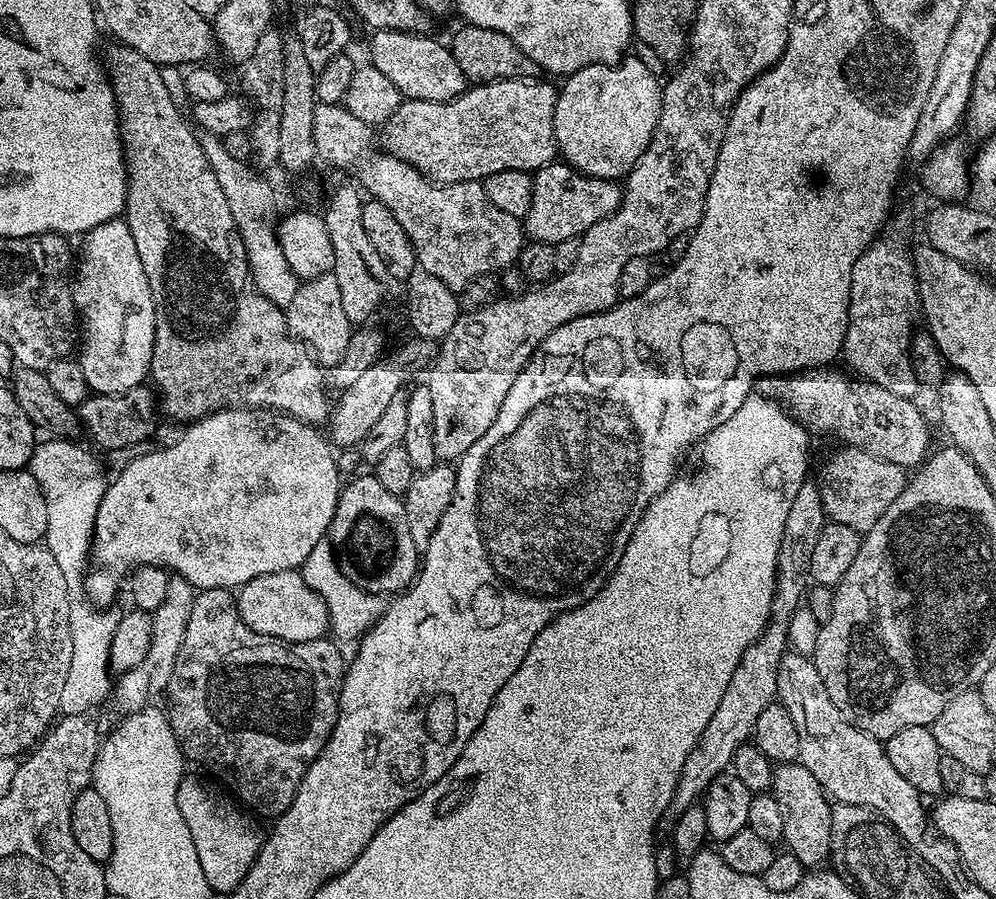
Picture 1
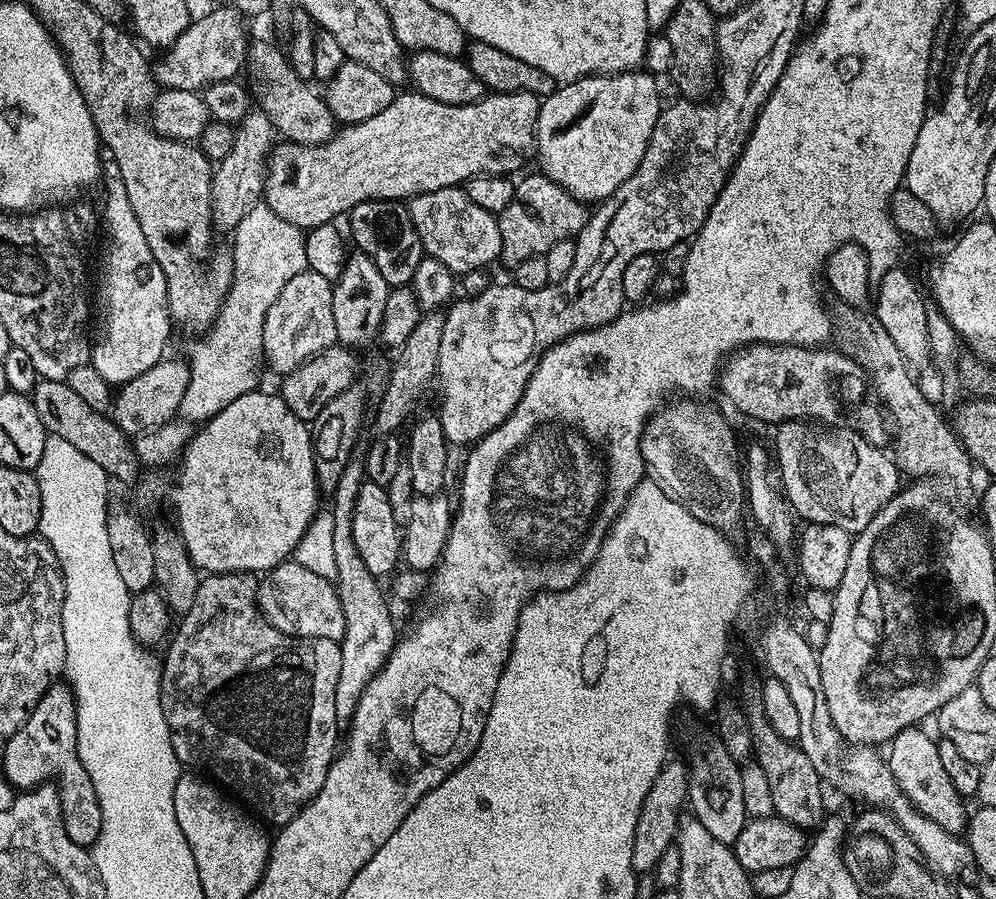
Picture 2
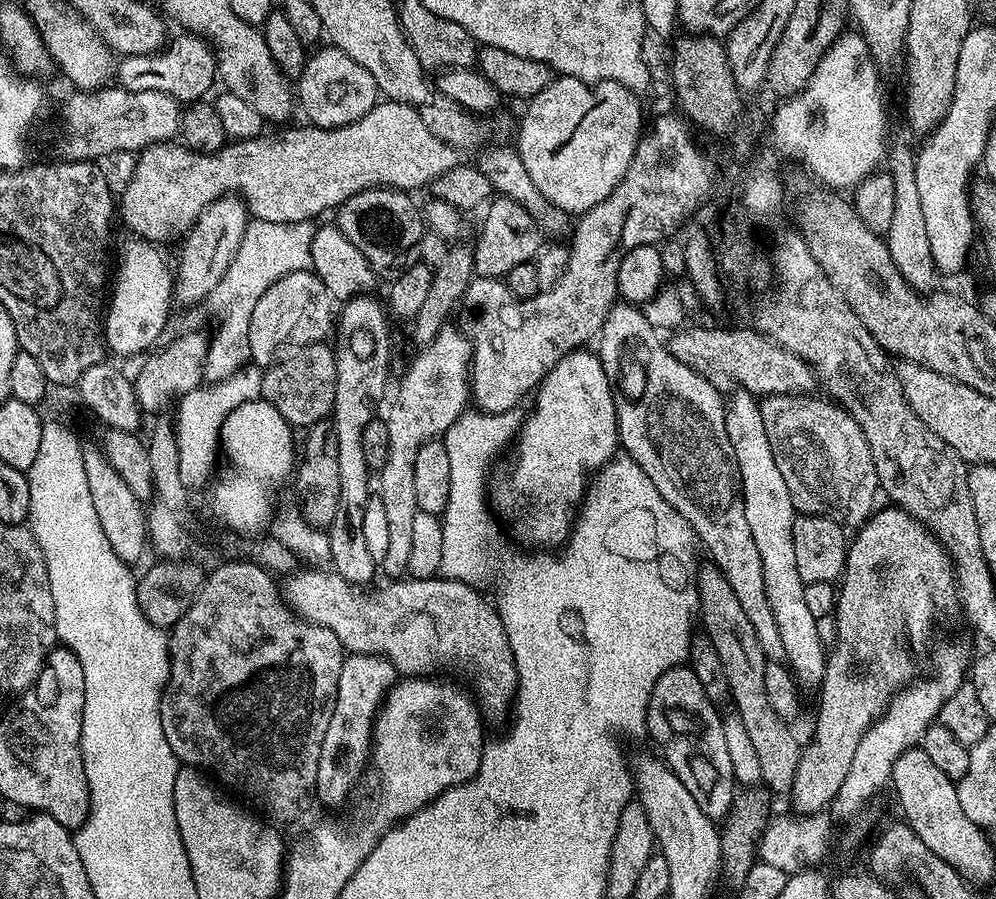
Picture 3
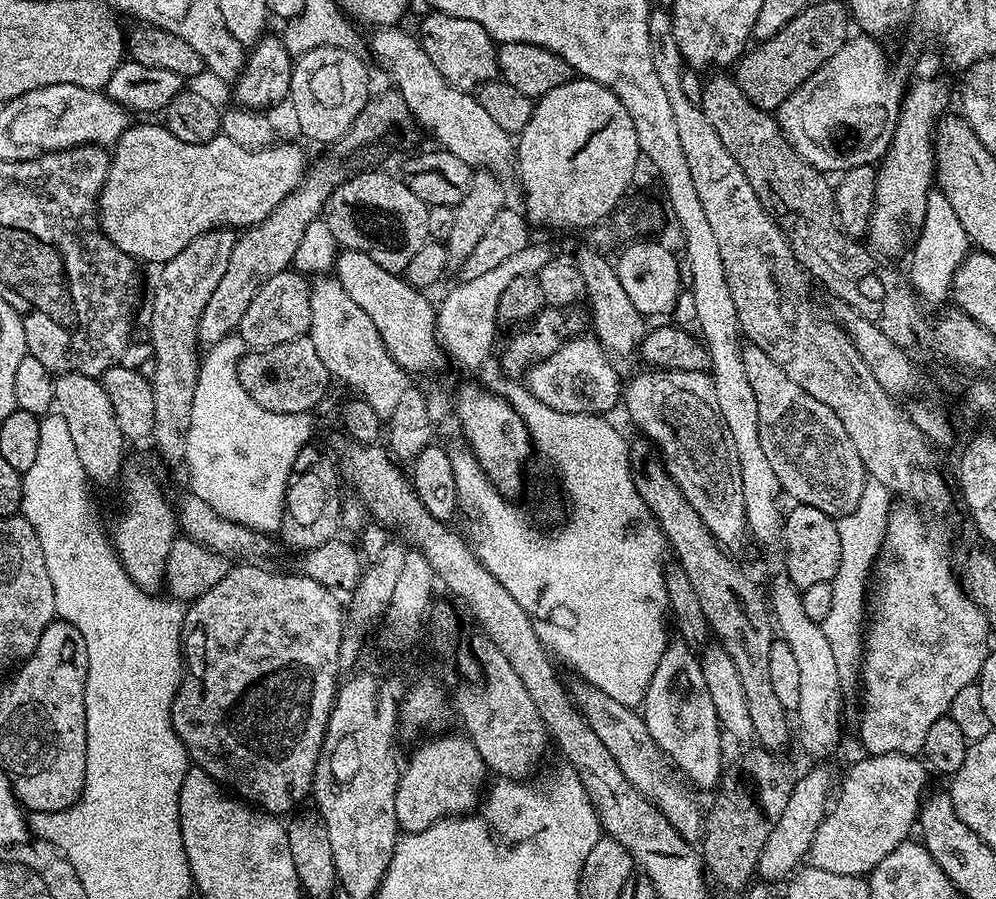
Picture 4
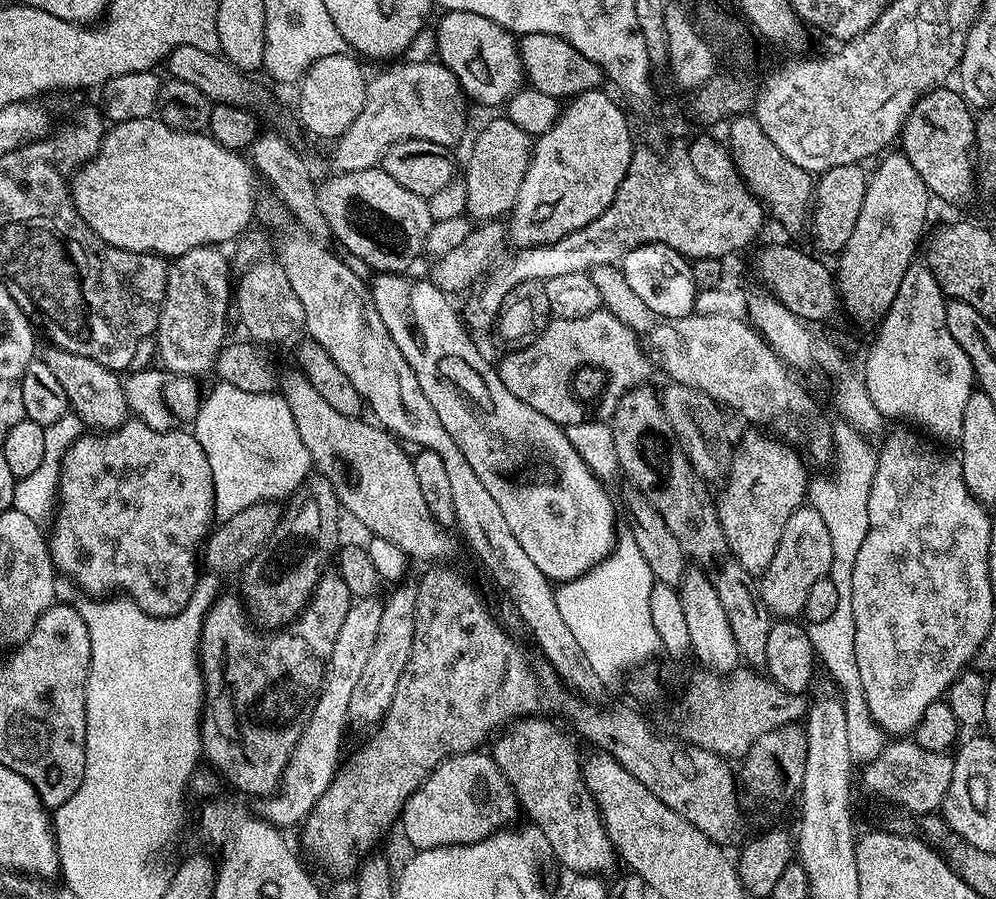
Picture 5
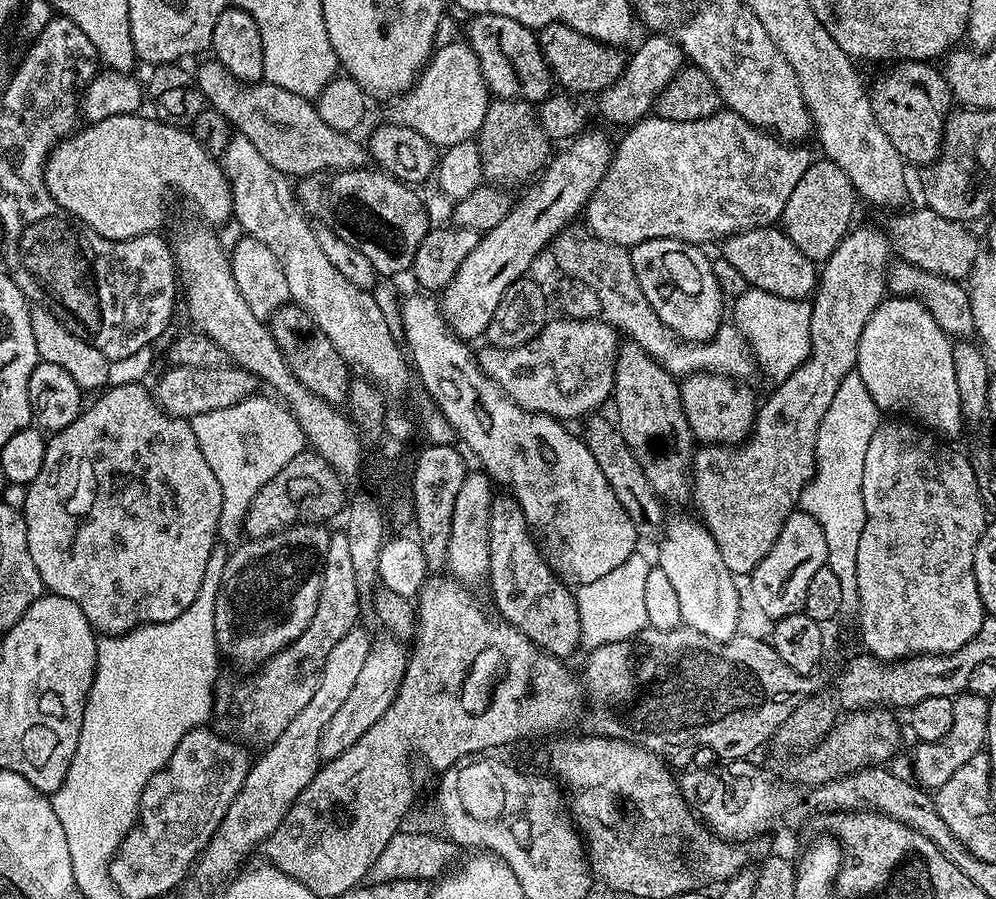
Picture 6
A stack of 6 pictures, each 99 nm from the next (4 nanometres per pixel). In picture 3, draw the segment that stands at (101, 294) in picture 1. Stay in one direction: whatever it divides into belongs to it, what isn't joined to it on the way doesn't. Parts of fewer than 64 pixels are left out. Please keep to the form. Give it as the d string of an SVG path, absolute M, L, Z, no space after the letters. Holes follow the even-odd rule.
M128 238L116 268L114 264L113 288L112 292L110 288L106 315L102 320L104 343L111 355L113 352L116 356L136 356L139 352L155 349L161 343L160 335L168 324L168 315L174 305L174 272L160 252L163 251L147 240Z

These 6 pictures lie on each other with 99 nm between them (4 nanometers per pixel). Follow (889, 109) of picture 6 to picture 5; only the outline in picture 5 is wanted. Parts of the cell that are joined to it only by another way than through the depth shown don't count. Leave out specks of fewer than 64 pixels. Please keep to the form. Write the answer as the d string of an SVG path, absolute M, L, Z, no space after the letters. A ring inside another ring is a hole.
M948 87L933 88L912 107L907 123L900 129L898 144L914 170L922 174L922 182L926 182L935 199L937 196L948 204L960 204L978 188L978 168L974 163L977 117L959 91Z

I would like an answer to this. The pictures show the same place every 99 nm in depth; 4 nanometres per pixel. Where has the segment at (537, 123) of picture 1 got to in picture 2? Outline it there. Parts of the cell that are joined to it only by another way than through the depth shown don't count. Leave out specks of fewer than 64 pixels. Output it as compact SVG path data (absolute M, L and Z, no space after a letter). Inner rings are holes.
M407 90L401 94L393 95L390 106L386 110L378 110L374 118L366 118L357 124L349 124L341 127L336 135L325 144L294 144L291 142L277 143L272 150L272 155L268 157L268 177L264 183L263 199L268 206L278 214L279 218L303 230L311 230L323 224L333 223L337 218L343 217L352 211L354 206L358 206L367 200L399 200L407 202L413 196L426 194L427 192L437 192L443 188L454 188L463 185L465 182L474 179L476 176L499 176L501 174L513 174L529 159L533 159L536 151L536 119L540 113L541 97L529 92L498 92L486 94L478 102L473 104L463 104L462 106L450 106L446 102L434 102L434 98L426 98L421 92Z

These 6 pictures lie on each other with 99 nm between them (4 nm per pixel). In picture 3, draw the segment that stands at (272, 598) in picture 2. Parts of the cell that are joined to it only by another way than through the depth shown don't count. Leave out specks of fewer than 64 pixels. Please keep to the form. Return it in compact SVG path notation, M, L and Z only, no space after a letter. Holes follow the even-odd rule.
M308 566L303 570L297 570L291 574L285 575L282 580L282 595L285 604L292 609L296 615L301 616L304 620L308 620L312 624L322 626L326 630L334 633L334 638L338 638L338 642L344 647L345 653L355 654L358 652L366 652L371 656L384 656L396 667L397 673L403 674L408 678L428 678L433 674L440 674L443 668L457 668L460 672L465 672L472 679L471 691L474 693L474 699L479 707L480 715L485 721L504 720L507 721L510 716L510 705L516 698L516 683L518 682L518 674L516 673L516 663L514 662L514 654L510 650L510 642L508 635L504 629L504 623L500 617L499 611L495 607L492 608L479 596L477 589L471 583L462 580L453 580L451 578L400 578L395 582L388 582L385 588L380 588L377 592L368 592L372 590L361 590L357 585L351 584L346 578L339 576L334 570L319 570L315 567Z

